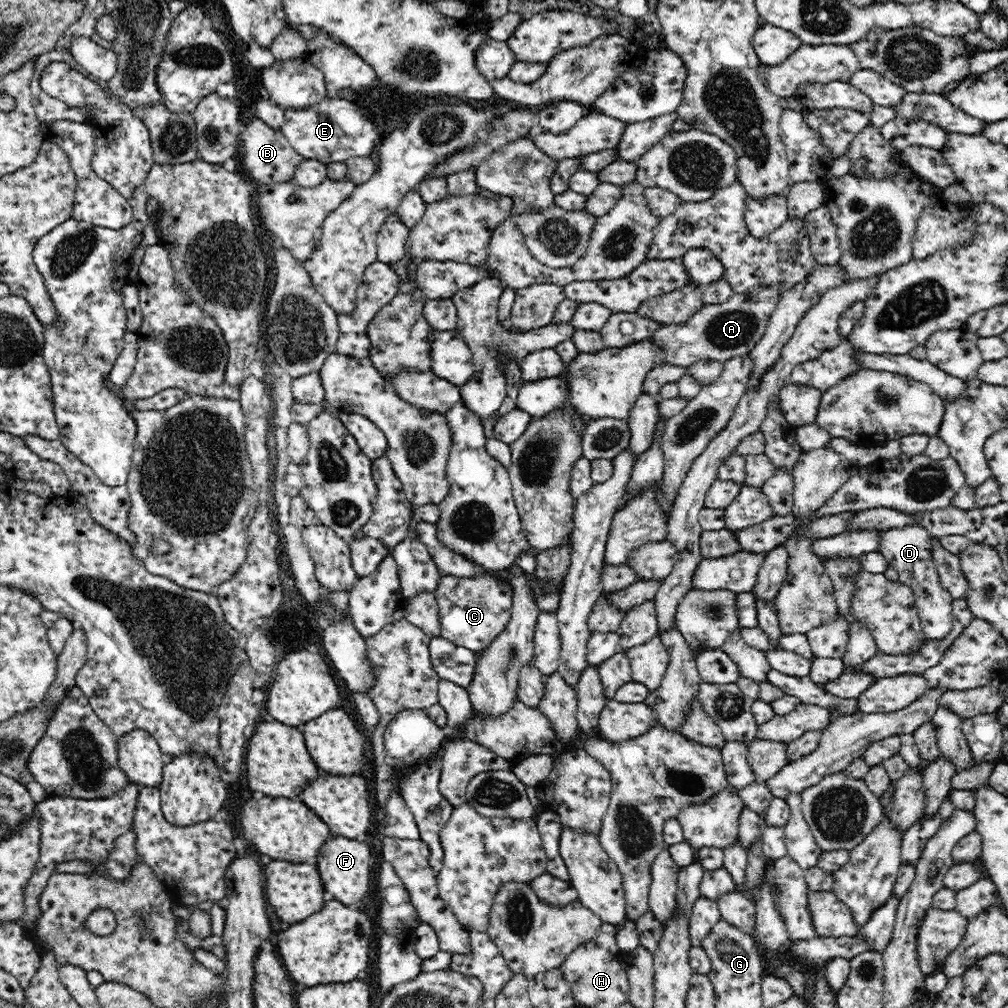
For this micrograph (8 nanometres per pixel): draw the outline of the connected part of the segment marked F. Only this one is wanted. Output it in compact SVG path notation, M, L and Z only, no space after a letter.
M330 836L318 851L314 863L321 873L327 897L340 900L342 904L349 906L356 906L366 898L370 890L372 864L374 864L372 852L366 843L348 839L346 836Z

